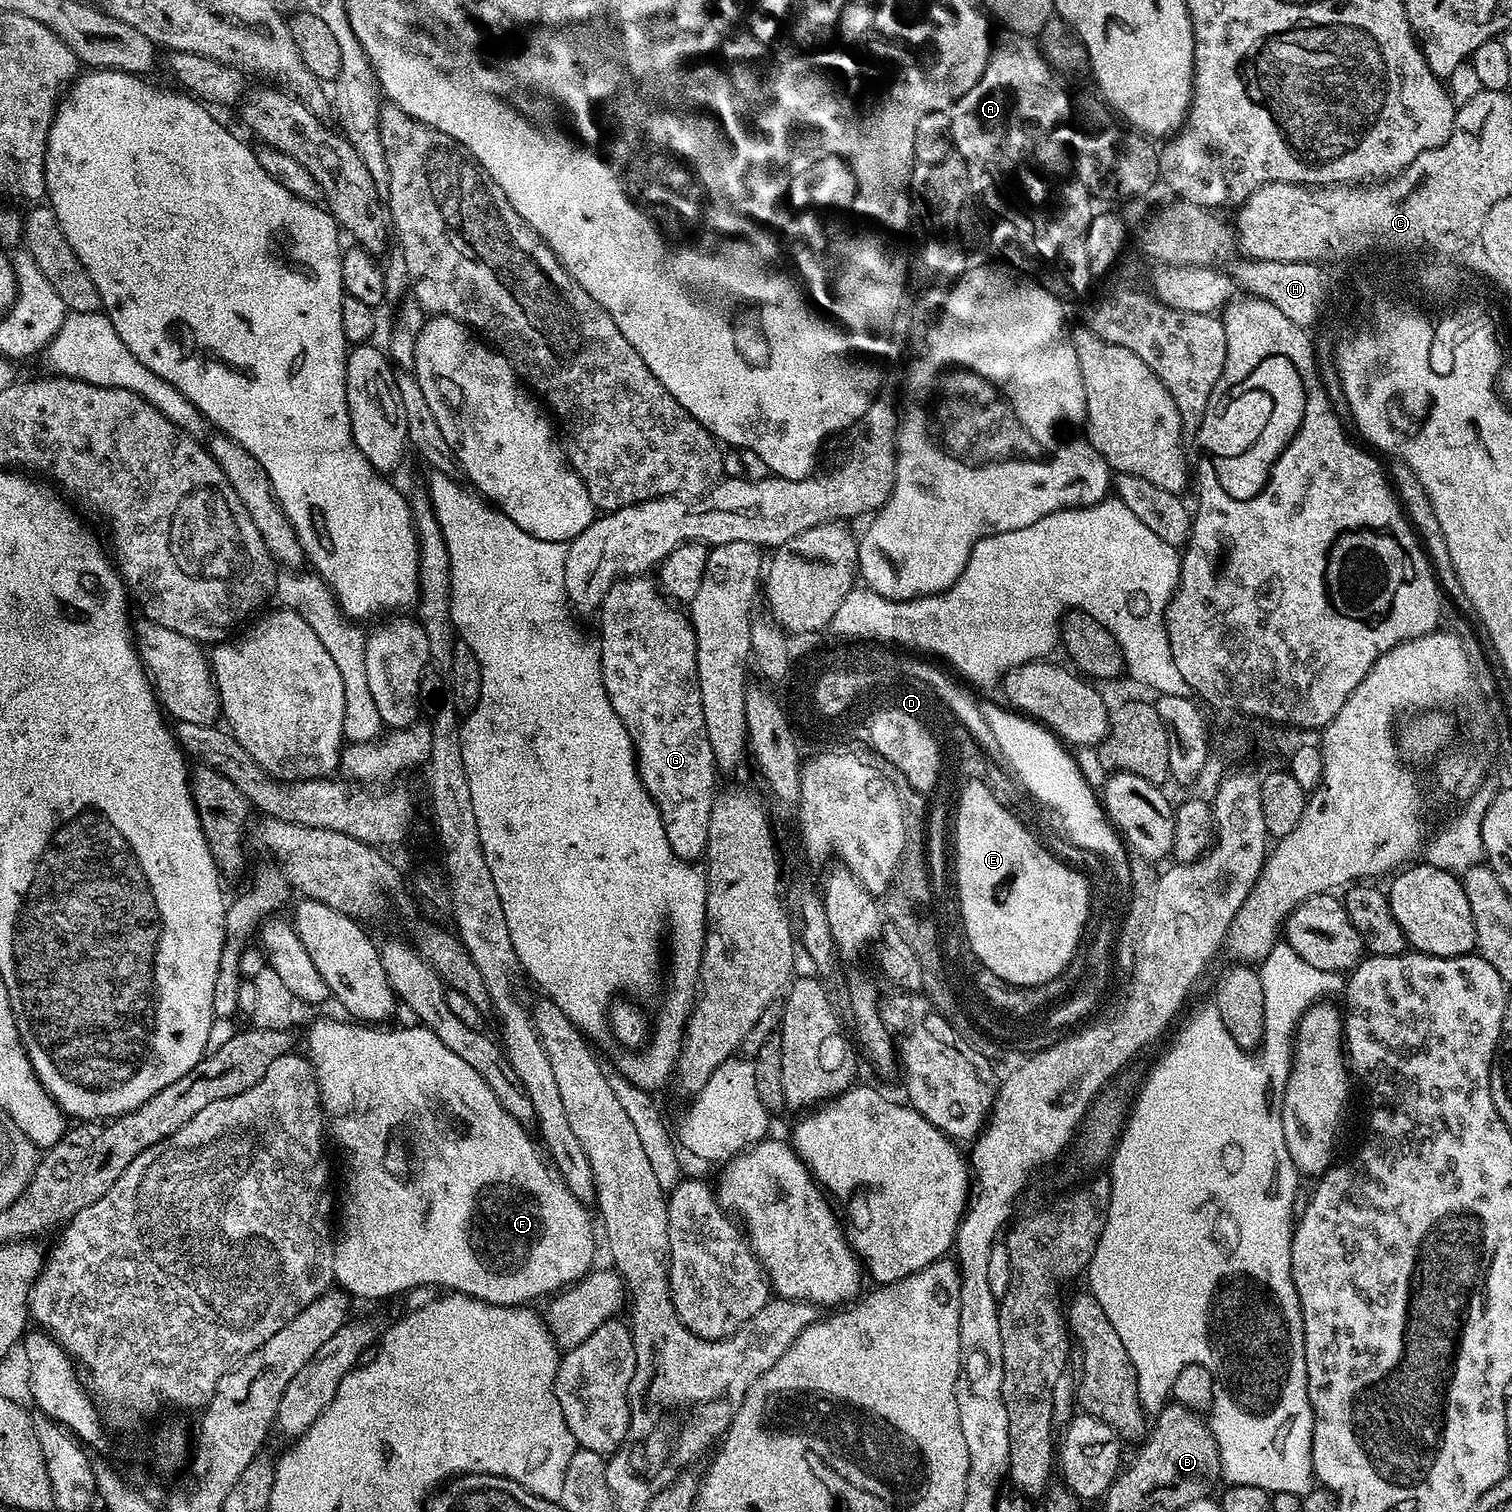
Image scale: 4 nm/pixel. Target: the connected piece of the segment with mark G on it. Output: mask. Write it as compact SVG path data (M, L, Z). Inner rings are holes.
M647 575L621 578L617 580L614 586L610 586L606 598L601 602L598 613L598 619L600 619L600 640L598 639L600 673L602 674L602 682L606 686L606 694L610 698L610 706L614 706L614 714L618 714L618 718L622 718L622 722L628 727L632 745L636 748L636 768L640 772L640 780L644 783L644 788L648 791L650 798L656 804L656 809L660 812L662 826L666 830L666 838L670 842L674 854L682 860L696 862L705 855L708 846L710 810L718 791L718 783L716 784L718 769L716 759L714 758L714 750L710 750L710 734L706 734L706 718L702 714L702 698L700 697L700 687L698 686L696 635L692 629L691 619L685 613L683 616L680 613L683 611L661 593L655 579L648 579L652 578L649 578Z

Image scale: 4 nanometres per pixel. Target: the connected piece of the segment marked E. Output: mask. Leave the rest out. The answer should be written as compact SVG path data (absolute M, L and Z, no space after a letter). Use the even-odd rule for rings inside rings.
M973 786L964 792L964 797L954 804L954 819L956 818L956 834L954 830L954 840L956 836L956 892L960 895L960 907L958 914L966 918L964 923L964 934L967 936L967 942L972 948L974 955L982 958L982 962L990 965L990 970L1005 981L1007 984L1013 984L1017 987L1026 986L1031 980L1047 979L1053 971L1061 968L1064 962L1064 952L1070 950L1076 935L1080 929L1083 919L1083 906L1080 900L1081 890L1077 876L1071 876L1068 868L1059 868L1054 861L1047 860L1044 852L1036 849L1036 844L1030 842L1033 833L1026 830L1024 832L1025 821L1019 820L1016 816L1011 816L1006 809L1000 808L1000 804L996 800L992 800L994 794L993 789L980 788Z

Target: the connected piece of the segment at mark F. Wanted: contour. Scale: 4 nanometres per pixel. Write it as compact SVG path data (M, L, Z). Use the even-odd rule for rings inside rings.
M316 1020L308 1028L308 1052L306 1051L306 1059L312 1066L312 1072L316 1075L316 1085L320 1091L320 1106L324 1109L326 1117L326 1128L336 1139L338 1147L344 1151L344 1164L348 1167L348 1193L344 1196L344 1209L338 1212L338 1235L334 1240L332 1257L334 1258L334 1280L343 1291L347 1292L349 1297L360 1300L384 1300L387 1296L399 1297L406 1294L412 1288L418 1286L434 1286L438 1290L451 1290L453 1293L462 1296L473 1296L487 1304L507 1304L509 1306L524 1306L529 1302L536 1302L539 1296L551 1297L553 1294L568 1288L576 1281L583 1279L585 1275L592 1271L594 1263L592 1259L596 1256L596 1236L592 1233L592 1220L588 1217L589 1209L581 1204L578 1198L567 1189L566 1182L563 1181L559 1173L551 1163L546 1159L545 1153L538 1147L537 1141L528 1137L529 1129L523 1124L519 1124L512 1115L506 1110L502 1110L502 1102L498 1102L498 1098L494 1098L494 1090L490 1090L490 1086L486 1086L486 1078L482 1078L482 1074L478 1074L478 1070L474 1070L474 1066L470 1066L467 1062L462 1062L462 1058L458 1058L458 1054L454 1054L454 1050L450 1050L450 1046L442 1046L442 1042L438 1042L438 1034L434 1034L428 1028L423 1026L415 1026L416 1028L396 1028L393 1032L383 1032L380 1026L365 1026L360 1022L349 1022L344 1020Z

